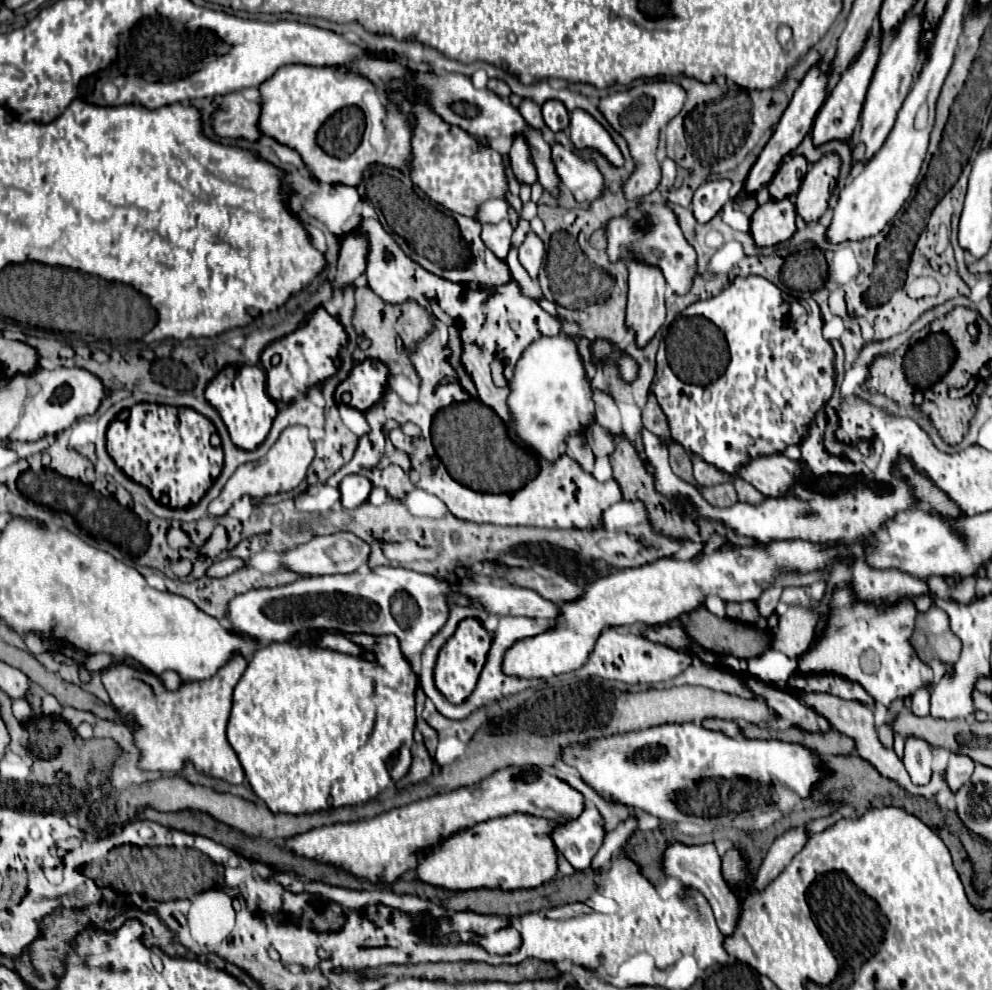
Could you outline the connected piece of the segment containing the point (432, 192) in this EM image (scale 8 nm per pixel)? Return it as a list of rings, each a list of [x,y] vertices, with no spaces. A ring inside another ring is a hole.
[[[419,102],[411,104],[411,112],[417,118],[413,136],[413,172],[411,180],[441,206],[463,216],[475,216],[479,206],[489,198],[505,198],[507,178],[501,162],[501,154],[489,146],[483,146],[477,138],[465,130],[445,124],[431,108]]]

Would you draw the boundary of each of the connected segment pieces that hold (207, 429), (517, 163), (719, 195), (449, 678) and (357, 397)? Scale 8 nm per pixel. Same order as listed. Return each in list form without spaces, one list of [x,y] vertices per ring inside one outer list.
[[[135,404],[129,412],[131,414],[125,422],[115,418],[107,428],[109,456],[131,480],[145,486],[157,502],[171,508],[187,508],[191,504],[197,504],[197,500],[201,500],[201,496],[211,488],[213,480],[217,480],[223,468],[223,450],[213,448],[209,442],[211,434],[215,432],[215,426],[197,410],[183,406]]]
[[[515,136],[511,150],[509,150],[509,158],[511,158],[511,168],[517,176],[519,182],[525,184],[533,184],[537,180],[537,172],[531,160],[531,152],[529,152],[529,144],[523,136]]]
[[[711,180],[701,184],[691,200],[691,208],[693,208],[693,216],[697,218],[697,222],[705,224],[709,222],[721,208],[725,202],[729,202],[729,190],[731,190],[731,182],[729,180]]]
[[[465,618],[459,624],[457,632],[443,644],[437,664],[435,664],[435,684],[449,702],[461,704],[465,698],[469,698],[469,694],[473,692],[477,684],[477,676],[481,674],[481,668],[485,664],[489,644],[491,644],[491,636],[485,632],[481,622],[475,618]]]
[[[363,360],[355,364],[351,374],[335,388],[335,402],[357,410],[367,410],[383,396],[389,370],[379,360]]]

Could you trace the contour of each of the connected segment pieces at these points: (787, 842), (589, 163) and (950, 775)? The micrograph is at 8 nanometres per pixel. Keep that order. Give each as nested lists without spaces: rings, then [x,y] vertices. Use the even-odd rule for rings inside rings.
[[[799,828],[787,830],[785,834],[775,838],[775,842],[767,850],[767,854],[755,874],[753,890],[761,892],[791,862],[791,858],[805,846],[805,840],[807,840],[807,834]]]
[[[561,144],[553,146],[553,162],[563,186],[571,190],[577,202],[593,202],[605,190],[605,178],[593,160],[579,156],[575,150]]]
[[[957,754],[949,756],[945,780],[947,780],[951,792],[957,792],[969,780],[969,776],[973,774],[973,768],[975,768],[975,764],[967,756],[957,756]]]

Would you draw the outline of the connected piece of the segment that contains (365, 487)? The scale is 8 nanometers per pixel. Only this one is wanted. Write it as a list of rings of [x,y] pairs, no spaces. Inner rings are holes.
[[[359,474],[345,476],[341,480],[341,484],[339,484],[343,506],[345,508],[357,508],[357,506],[361,506],[363,502],[367,502],[371,488],[373,488],[373,484],[365,476],[359,476]]]

